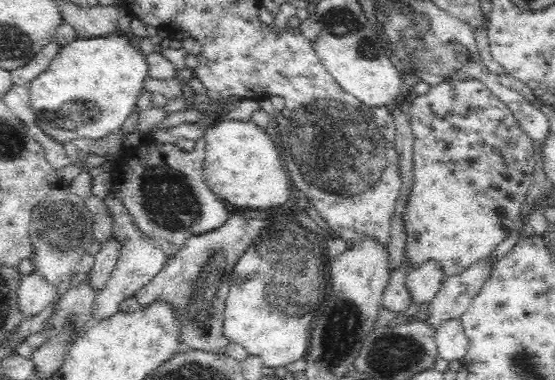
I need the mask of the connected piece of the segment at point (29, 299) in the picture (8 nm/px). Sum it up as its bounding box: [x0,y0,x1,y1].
[16,271,57,319]

